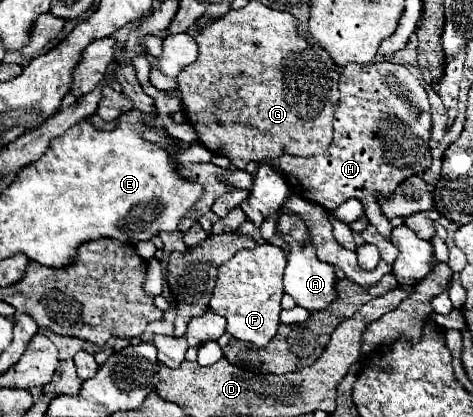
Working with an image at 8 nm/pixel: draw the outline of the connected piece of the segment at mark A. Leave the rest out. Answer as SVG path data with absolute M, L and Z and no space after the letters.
M282 213L276 219L276 235L280 235L290 249L288 265L284 271L284 291L296 301L296 305L300 305L312 313L330 307L334 303L334 299L338 297L338 289L336 289L338 279L334 273L334 267L318 259L304 219L298 213Z

